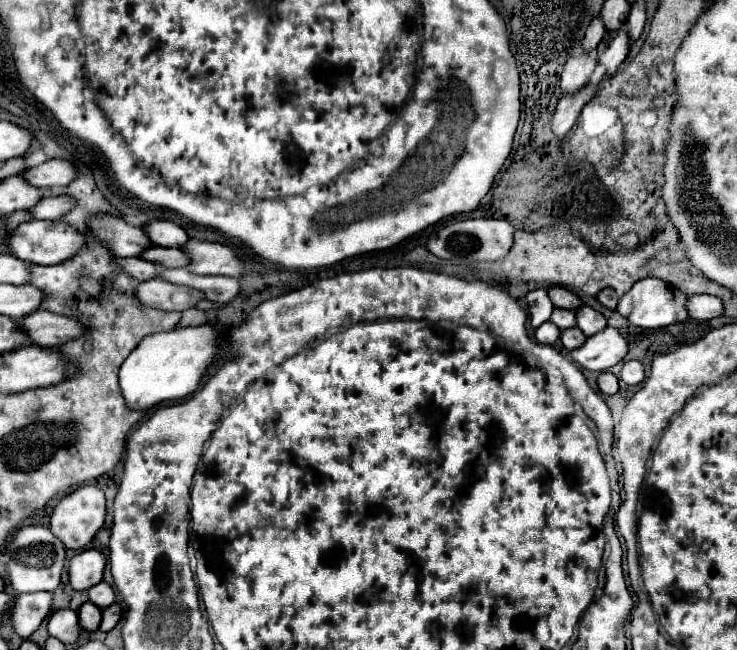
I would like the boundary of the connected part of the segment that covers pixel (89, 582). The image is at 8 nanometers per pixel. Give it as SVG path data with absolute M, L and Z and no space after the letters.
M87 549L69 561L69 585L75 591L87 591L101 583L105 569L105 557L97 549Z

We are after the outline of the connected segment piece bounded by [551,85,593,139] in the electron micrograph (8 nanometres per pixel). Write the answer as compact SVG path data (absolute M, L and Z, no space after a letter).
M587 85L581 91L563 95L559 99L559 103L555 107L555 115L553 115L553 125L551 125L557 139L563 139L571 131L571 127L577 123L579 111L583 109L583 105L587 101L591 101L591 97L593 97L593 89Z

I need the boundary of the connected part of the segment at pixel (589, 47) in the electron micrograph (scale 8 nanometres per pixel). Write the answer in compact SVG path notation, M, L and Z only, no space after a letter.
M595 17L595 19L591 21L591 25L587 27L587 31L585 31L585 37L583 37L583 43L581 43L583 51L585 51L585 53L593 51L593 49L599 45L599 41L603 39L603 35L605 35L605 27L603 27L603 23L601 23L601 17Z

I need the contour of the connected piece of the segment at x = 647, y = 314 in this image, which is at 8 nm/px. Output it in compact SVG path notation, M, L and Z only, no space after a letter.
M647 277L647 279L637 281L637 283L619 299L617 313L623 315L625 319L629 319L635 327L657 329L657 327L667 327L667 325L685 321L685 319L689 317L689 315L687 315L687 309L685 309L685 301L687 301L687 295L685 295L685 293L681 293L681 291L677 291L677 289L671 289L671 285L669 285L669 283L663 283L661 279Z

